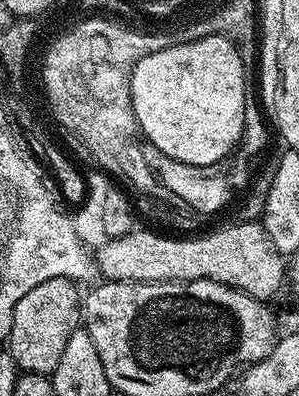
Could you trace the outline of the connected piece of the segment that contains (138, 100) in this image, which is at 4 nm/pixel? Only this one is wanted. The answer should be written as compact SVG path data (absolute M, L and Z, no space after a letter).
M225 38L190 41L183 46L158 50L141 58L132 71L132 105L143 139L149 140L171 160L207 166L221 160L240 143L242 105L249 81L244 79L240 48Z

